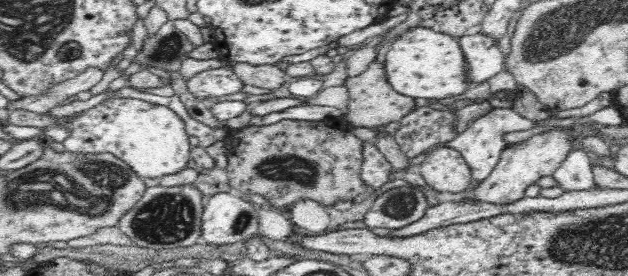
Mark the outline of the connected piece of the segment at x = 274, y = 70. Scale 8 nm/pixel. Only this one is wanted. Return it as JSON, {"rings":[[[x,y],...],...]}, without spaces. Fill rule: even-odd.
{"rings":[[[236,62],[232,63],[232,71],[239,76],[244,85],[272,91],[280,88],[288,80],[285,71],[282,71],[276,63],[254,66],[247,62]]]}

